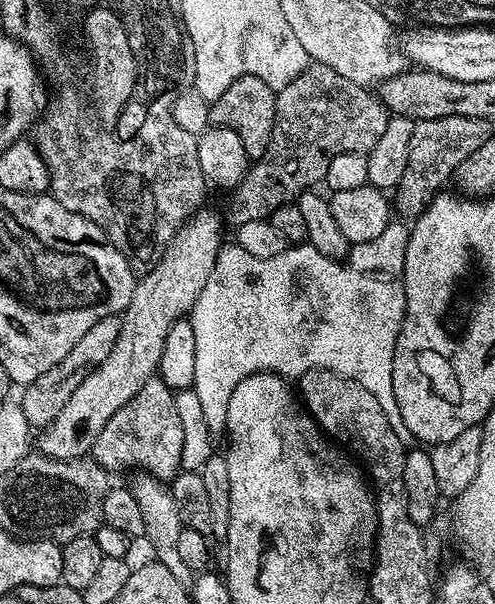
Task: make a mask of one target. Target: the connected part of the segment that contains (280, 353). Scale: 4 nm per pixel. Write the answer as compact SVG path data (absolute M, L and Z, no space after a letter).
M398 223L388 224L384 232L377 234L377 238L354 245L342 262L321 255L315 247L306 242L289 246L281 254L273 254L273 258L253 258L253 254L249 254L249 250L241 250L239 245L234 242L219 249L217 262L213 266L213 274L209 274L209 282L205 282L205 290L201 290L201 298L197 298L197 302L191 307L189 313L197 356L197 366L193 369L195 379L193 391L197 400L201 402L204 422L207 423L207 427L212 433L218 434L218 432L224 431L229 398L233 394L237 382L249 378L254 372L273 372L284 378L298 378L310 368L324 368L330 372L336 372L338 376L344 376L357 382L357 386L365 386L365 390L369 390L369 394L373 394L373 398L377 398L377 406L381 406L385 418L394 421L398 417L399 407L397 398L393 394L393 358L397 338L403 328L403 315L407 309L407 299L403 293L403 263L405 262L408 233L408 229L402 223L399 223L400 225Z

